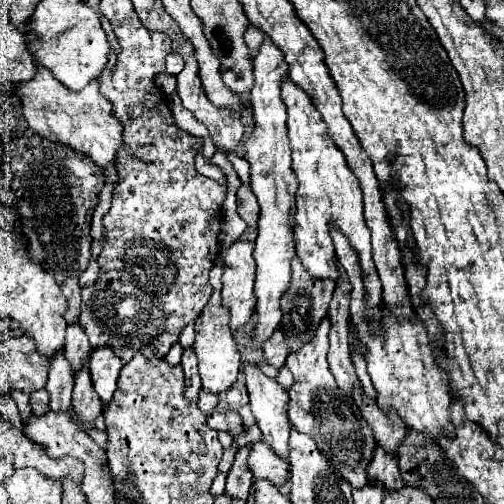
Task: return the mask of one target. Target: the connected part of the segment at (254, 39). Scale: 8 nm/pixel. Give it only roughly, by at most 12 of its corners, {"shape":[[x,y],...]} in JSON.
{"shape":[[250,26],[244,34],[250,58],[258,54],[260,30]]}

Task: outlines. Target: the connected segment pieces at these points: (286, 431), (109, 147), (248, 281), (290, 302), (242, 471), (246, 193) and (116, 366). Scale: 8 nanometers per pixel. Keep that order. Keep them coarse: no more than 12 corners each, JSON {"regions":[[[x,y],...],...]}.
{"regions":[[[246,366],[250,408],[266,442],[290,460],[288,392]],[[38,66],[18,88],[34,134],[118,162],[124,128],[98,80],[72,92]],[[254,242],[222,252],[230,328],[254,314]],[[298,258],[282,296],[282,330],[292,352],[328,316],[332,280],[316,280]],[[248,448],[236,452],[228,472],[226,494],[246,500],[252,486]],[[248,186],[238,188],[238,214],[248,226],[258,224],[260,206]],[[96,348],[90,376],[102,406],[110,404],[122,366],[112,348]]]}

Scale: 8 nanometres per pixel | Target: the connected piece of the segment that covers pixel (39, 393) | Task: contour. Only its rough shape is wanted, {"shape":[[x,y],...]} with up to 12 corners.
{"shape":[[36,390],[30,396],[30,406],[36,416],[46,414],[48,392]]}

